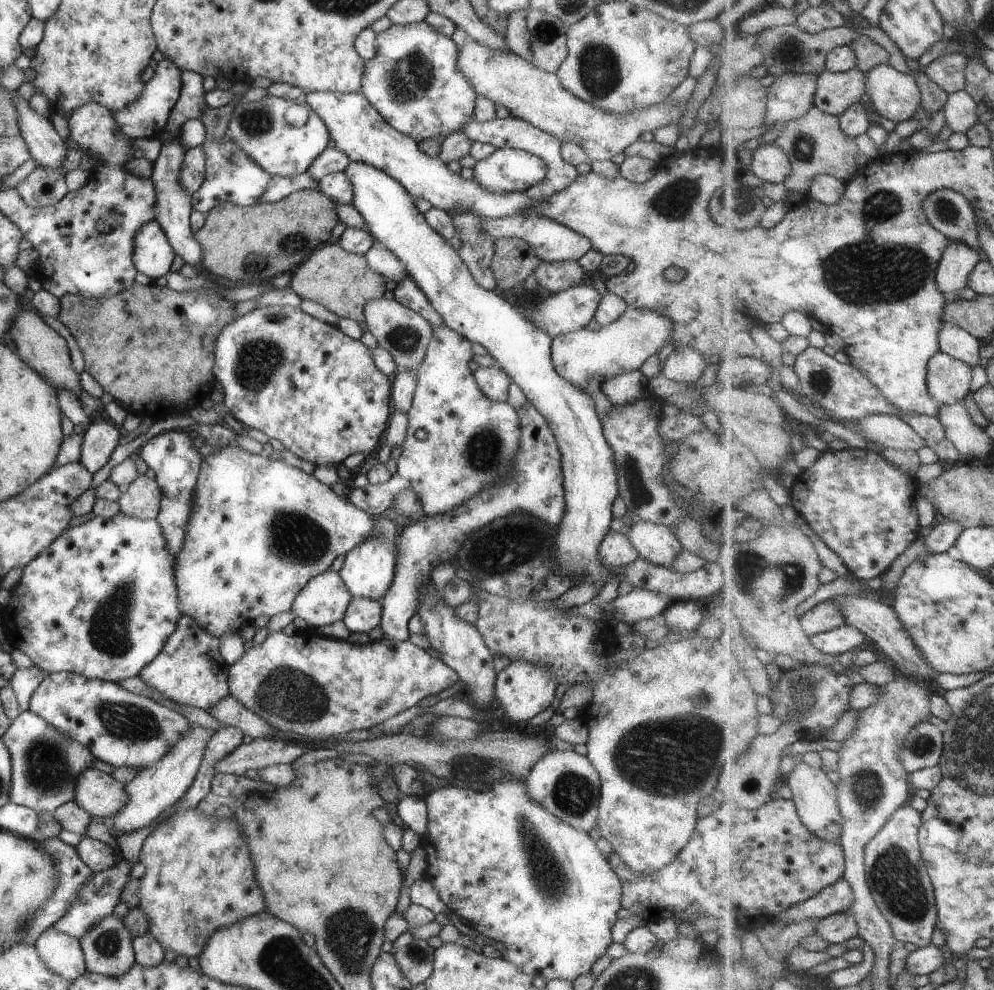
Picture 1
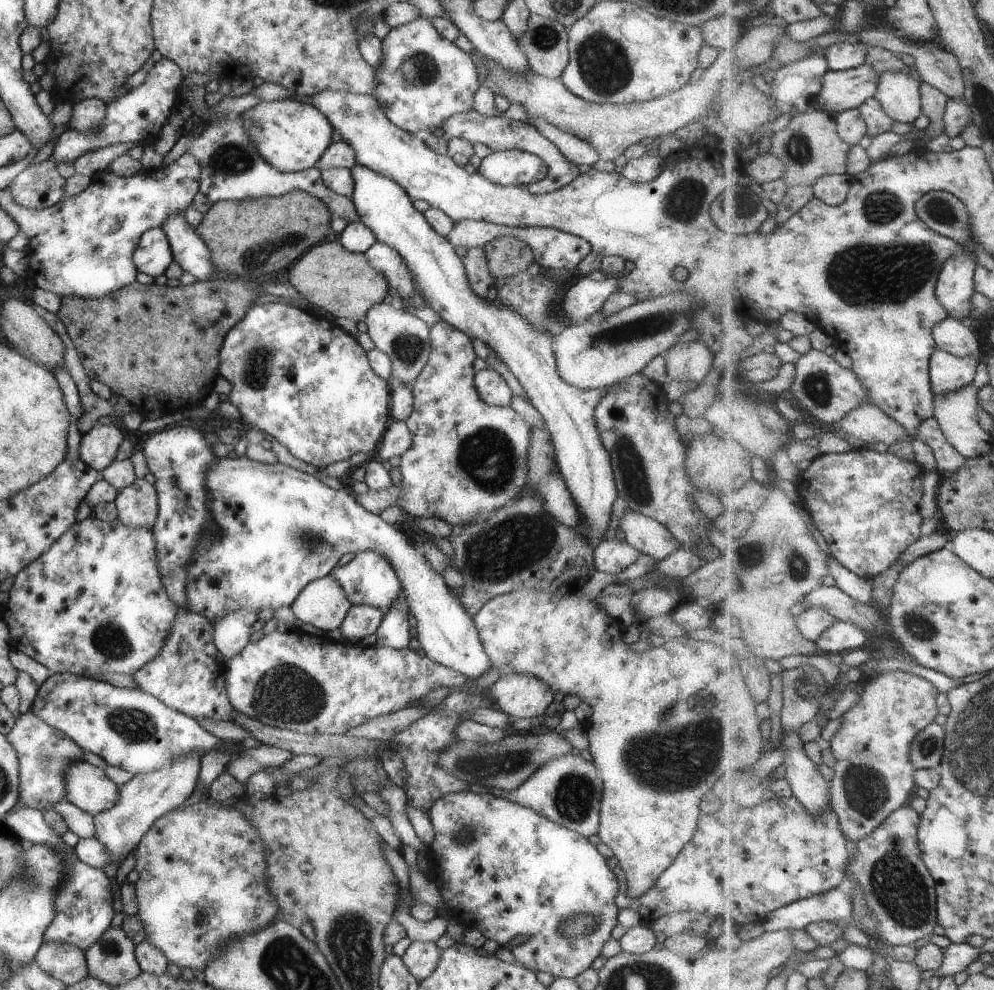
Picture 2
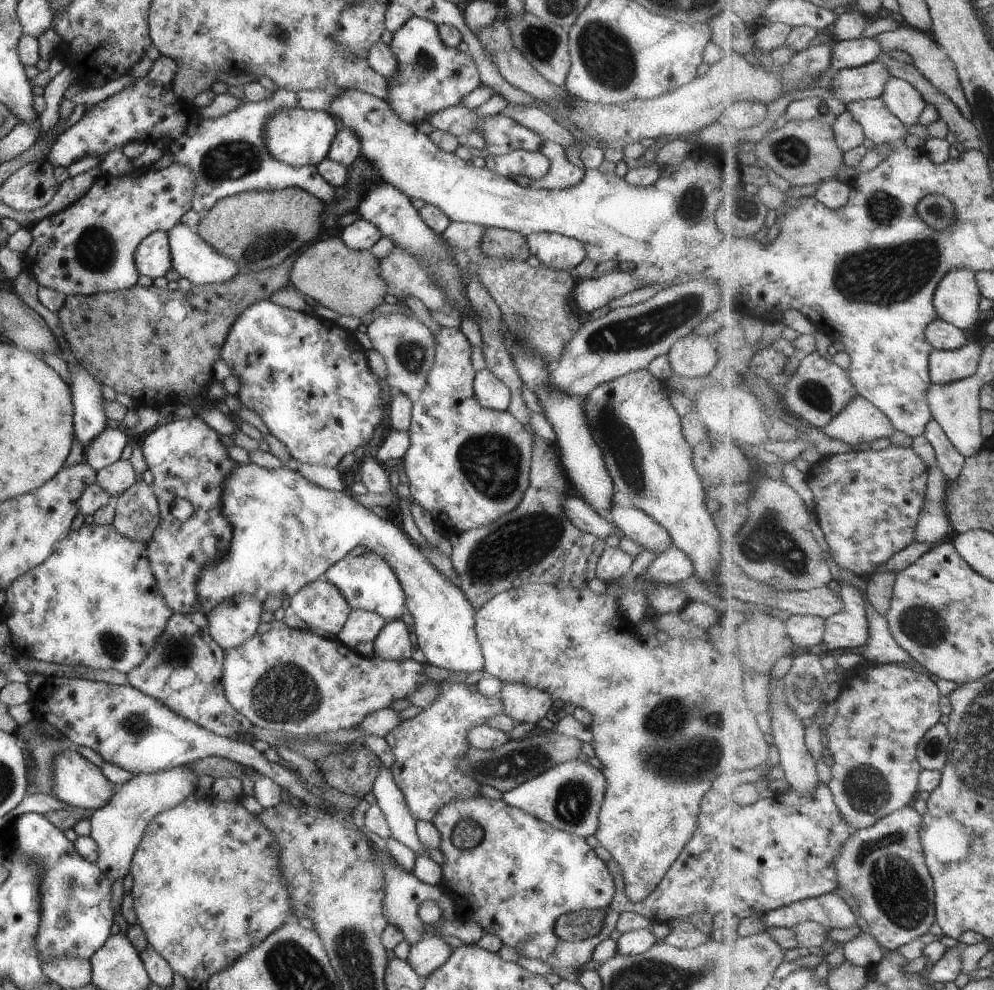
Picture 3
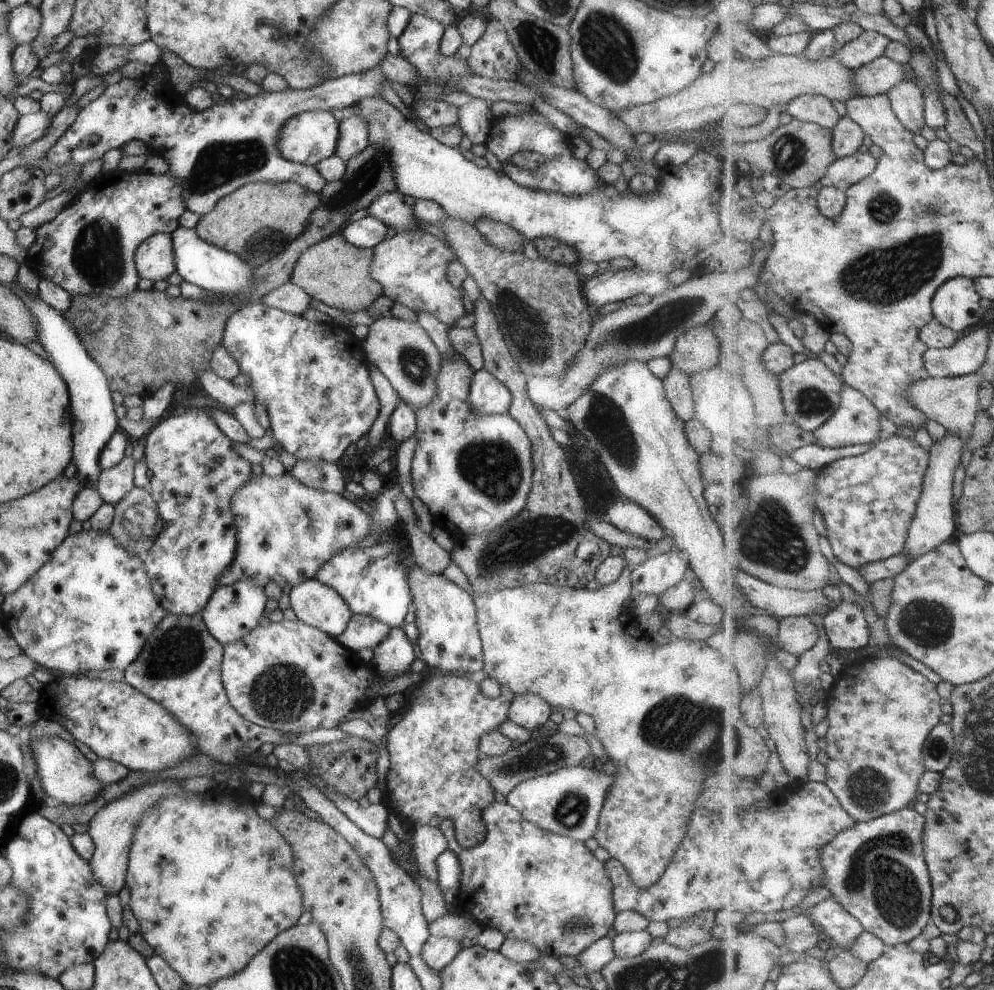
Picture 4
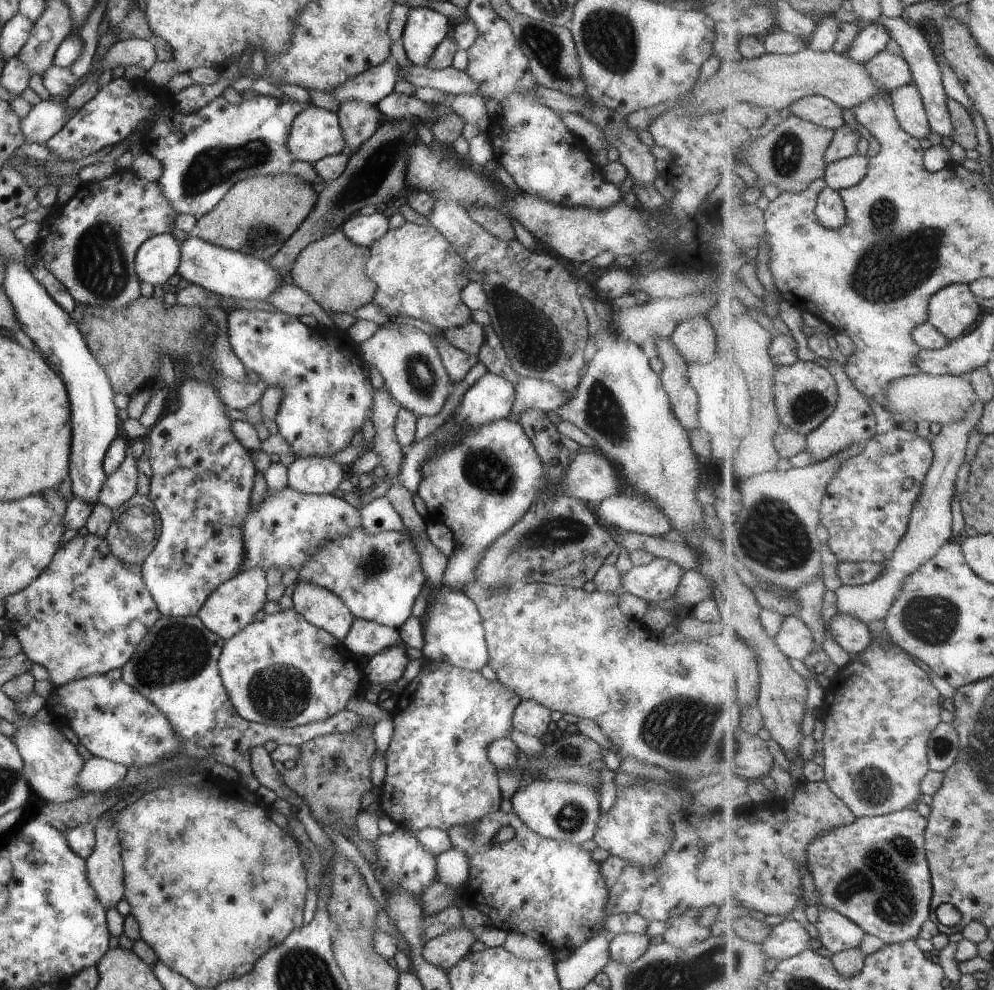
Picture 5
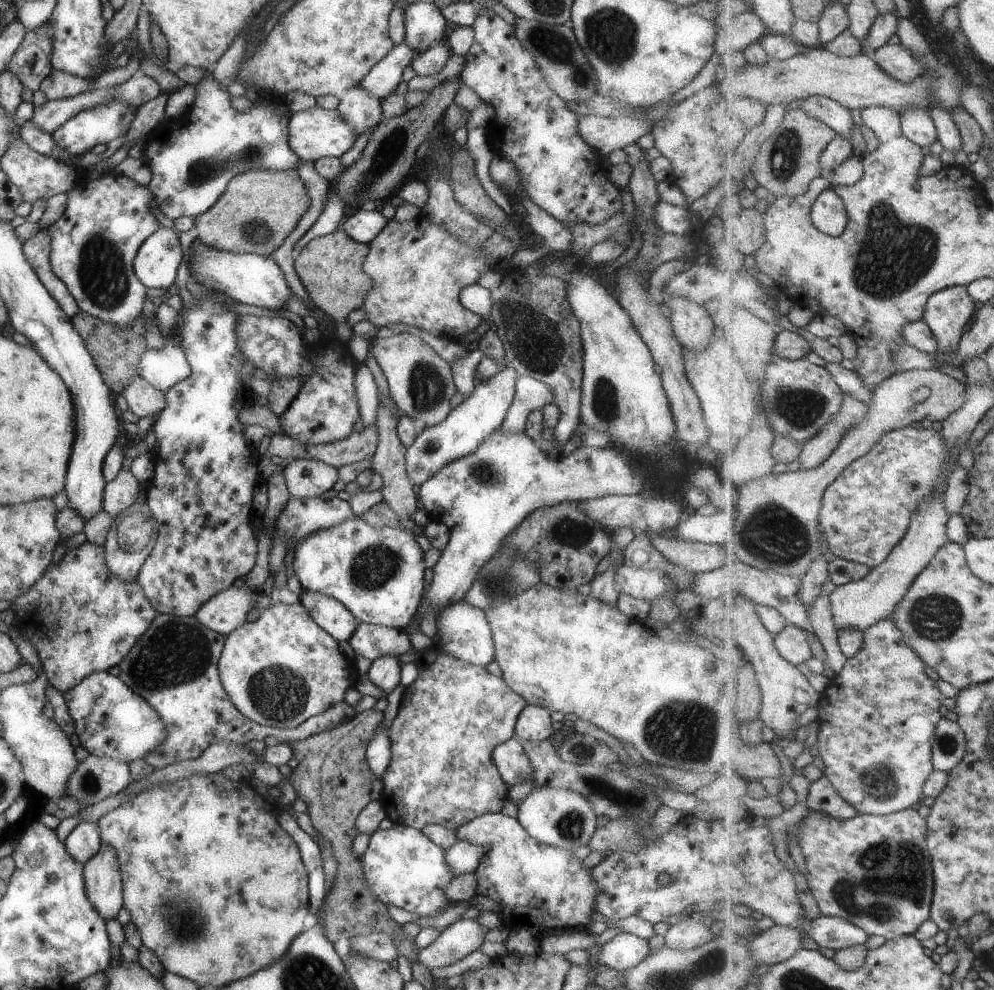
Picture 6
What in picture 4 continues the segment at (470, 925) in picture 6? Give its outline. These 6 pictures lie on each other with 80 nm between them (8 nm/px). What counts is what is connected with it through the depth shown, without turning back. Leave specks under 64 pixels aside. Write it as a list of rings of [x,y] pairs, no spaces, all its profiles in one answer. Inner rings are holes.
[[[429,935],[421,946],[421,960],[429,968],[439,971],[447,966],[461,949],[461,940],[459,939]]]

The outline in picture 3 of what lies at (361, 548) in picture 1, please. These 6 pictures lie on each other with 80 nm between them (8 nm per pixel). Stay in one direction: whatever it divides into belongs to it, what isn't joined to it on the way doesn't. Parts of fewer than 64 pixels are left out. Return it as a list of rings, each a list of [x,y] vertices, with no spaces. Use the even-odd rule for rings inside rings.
[[[365,550],[354,557],[345,555],[331,565],[321,576],[330,582],[353,609],[376,612],[386,621],[400,618],[406,612],[405,595],[393,569],[377,553]]]

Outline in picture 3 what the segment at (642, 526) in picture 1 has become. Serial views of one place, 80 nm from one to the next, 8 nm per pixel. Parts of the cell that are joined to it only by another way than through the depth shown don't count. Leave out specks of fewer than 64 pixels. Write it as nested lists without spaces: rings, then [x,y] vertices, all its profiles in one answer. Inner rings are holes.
[[[612,506],[608,512],[620,535],[631,539],[635,544],[652,550],[656,556],[672,544],[669,533],[642,510]]]

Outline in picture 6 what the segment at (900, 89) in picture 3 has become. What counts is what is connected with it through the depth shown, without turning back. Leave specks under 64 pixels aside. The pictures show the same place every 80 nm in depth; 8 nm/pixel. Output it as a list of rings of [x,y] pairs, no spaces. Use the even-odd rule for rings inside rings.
[[[909,108],[902,116],[903,133],[919,147],[928,147],[936,140],[939,141],[937,128],[933,118],[923,108]]]

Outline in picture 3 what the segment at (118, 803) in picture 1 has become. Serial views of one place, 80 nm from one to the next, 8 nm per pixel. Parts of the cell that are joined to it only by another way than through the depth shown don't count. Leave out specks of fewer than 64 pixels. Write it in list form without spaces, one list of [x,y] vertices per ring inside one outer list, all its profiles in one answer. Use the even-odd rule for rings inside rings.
[[[74,750],[63,751],[54,758],[51,796],[63,801],[69,807],[77,806],[90,811],[100,809],[111,800],[116,787],[107,780],[106,776],[101,774],[98,766],[93,765]]]

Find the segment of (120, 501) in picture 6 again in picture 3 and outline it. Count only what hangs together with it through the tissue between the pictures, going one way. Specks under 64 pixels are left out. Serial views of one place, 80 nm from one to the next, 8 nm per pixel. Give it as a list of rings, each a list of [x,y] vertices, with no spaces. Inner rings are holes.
[[[125,457],[117,459],[96,472],[95,483],[114,498],[131,486],[132,482],[135,482],[135,472]]]

